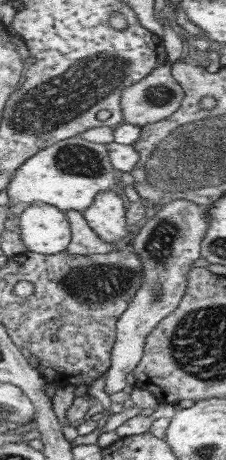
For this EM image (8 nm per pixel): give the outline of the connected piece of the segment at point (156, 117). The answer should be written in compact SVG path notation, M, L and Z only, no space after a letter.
M168 61L164 65L160 65L148 75L128 87L124 93L122 93L122 110L124 113L124 123L131 123L138 126L145 126L148 124L156 123L171 117L174 113L177 113L183 105L183 99L186 97L184 86L180 82L176 81L173 74L173 64Z

